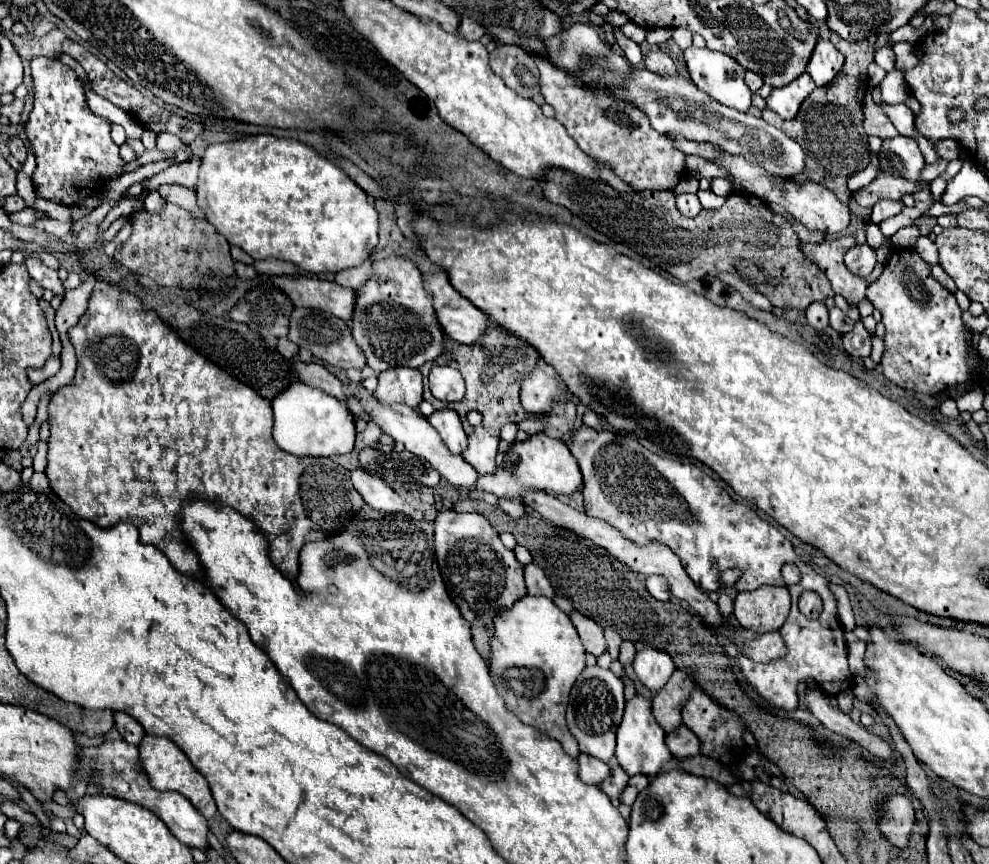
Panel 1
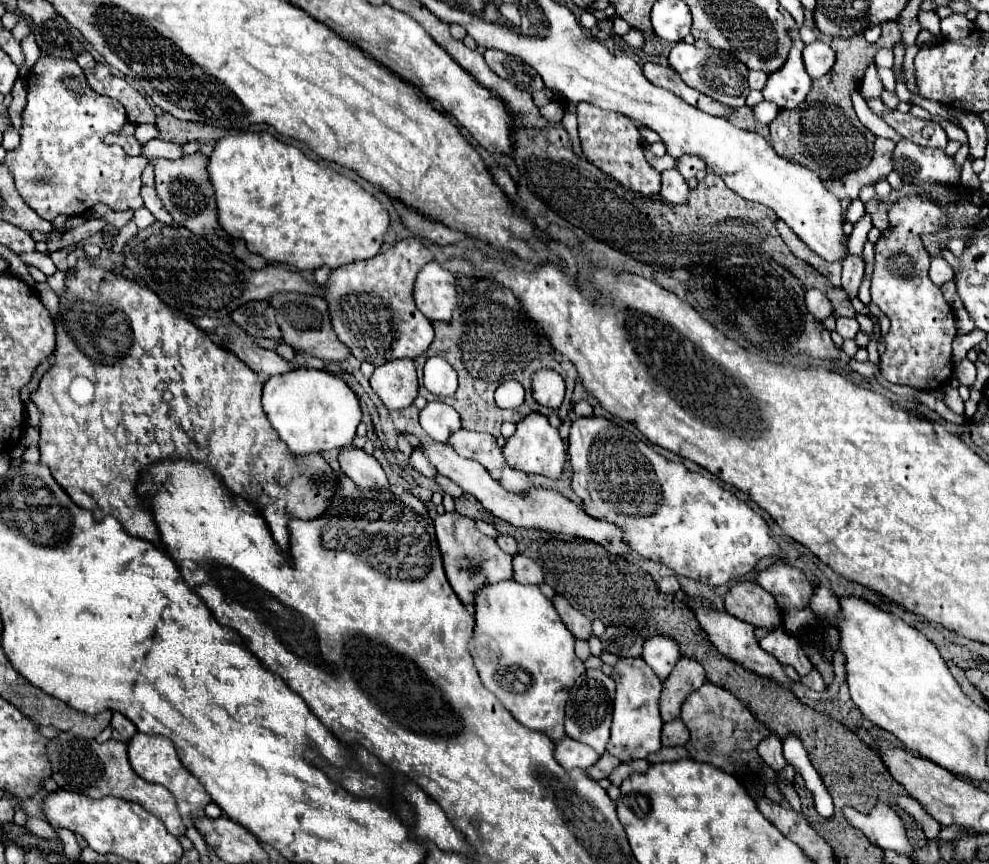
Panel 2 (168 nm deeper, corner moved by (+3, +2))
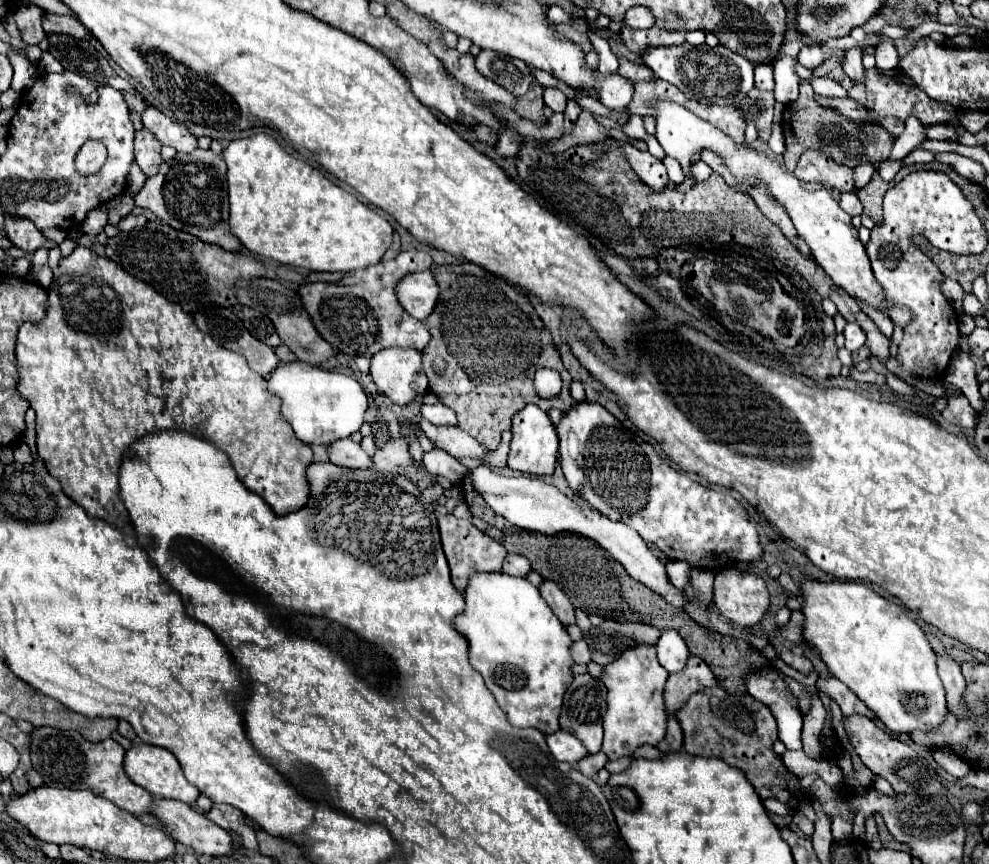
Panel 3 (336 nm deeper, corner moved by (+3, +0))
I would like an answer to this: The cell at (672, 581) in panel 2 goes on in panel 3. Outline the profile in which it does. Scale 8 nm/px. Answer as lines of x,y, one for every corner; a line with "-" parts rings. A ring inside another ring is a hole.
667,562
669,582
679,590
683,590
685,584
689,582
689,572
691,572
691,568
685,562

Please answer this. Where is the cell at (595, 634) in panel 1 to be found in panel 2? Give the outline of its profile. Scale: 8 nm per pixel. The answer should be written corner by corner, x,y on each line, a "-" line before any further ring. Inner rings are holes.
555,594
551,602
553,602
555,610
559,612
563,624
573,632
573,636
577,636
581,640
587,640
591,636
591,622
579,610
575,610
563,596

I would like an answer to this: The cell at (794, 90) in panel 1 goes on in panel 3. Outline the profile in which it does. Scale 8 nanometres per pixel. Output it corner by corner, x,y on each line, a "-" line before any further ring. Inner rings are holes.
783,56
773,62
775,70
775,100
781,104
791,104
799,96
799,84
801,78
795,72
797,60
791,56

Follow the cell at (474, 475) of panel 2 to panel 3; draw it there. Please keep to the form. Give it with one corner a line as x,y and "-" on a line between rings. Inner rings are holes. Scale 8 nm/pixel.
477,466
467,472
469,480
473,482
473,488
483,496
487,506
495,512
507,518
513,526
539,532
539,534
559,534
559,532
575,532
581,536
587,536
601,544
625,570
631,578
639,580
641,584
649,586
653,592
661,594
669,604
675,604
677,608
683,608
687,604
681,590
673,588
673,584
667,580
665,564
659,562
659,558
649,550
649,546
643,542
643,538
629,528
625,522
613,522
607,516
595,512
595,508
583,508
569,500
563,492
559,492
555,486
529,476
503,476
489,466

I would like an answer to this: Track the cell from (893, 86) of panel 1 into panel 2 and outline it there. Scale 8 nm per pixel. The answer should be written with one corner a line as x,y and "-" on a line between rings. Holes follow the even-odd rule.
871,64
871,66
867,66
867,68
869,68
869,70
865,70
863,84
861,84
861,94
867,96
867,98
871,98
871,96
879,98
881,92
883,92
883,84
881,84
881,78
879,78
879,74
877,74
877,66

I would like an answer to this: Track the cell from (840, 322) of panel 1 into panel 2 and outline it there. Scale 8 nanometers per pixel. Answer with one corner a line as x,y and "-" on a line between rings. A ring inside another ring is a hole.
839,318
837,320
837,332
847,340
847,338
855,338
855,334
859,332
859,322
855,318

